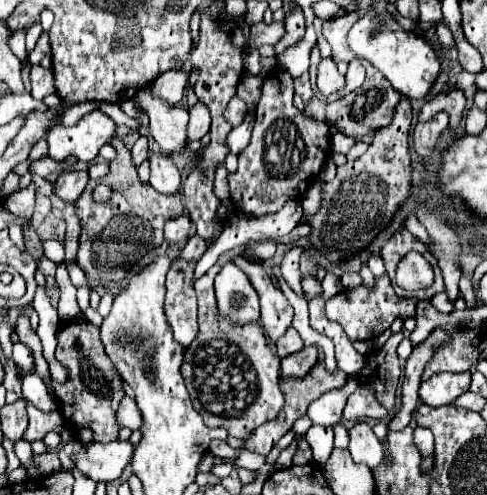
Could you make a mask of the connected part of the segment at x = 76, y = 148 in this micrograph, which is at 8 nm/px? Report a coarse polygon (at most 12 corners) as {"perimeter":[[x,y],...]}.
{"perimeter":[[99,110],[53,126],[47,156],[93,162],[115,124]]}

